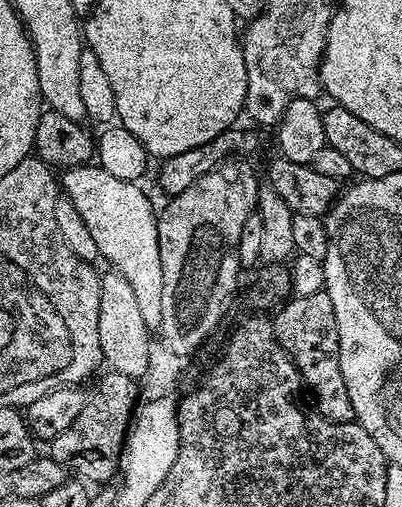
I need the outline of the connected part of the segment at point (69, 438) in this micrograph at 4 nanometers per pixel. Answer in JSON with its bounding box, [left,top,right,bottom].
[50,370,137,485]

